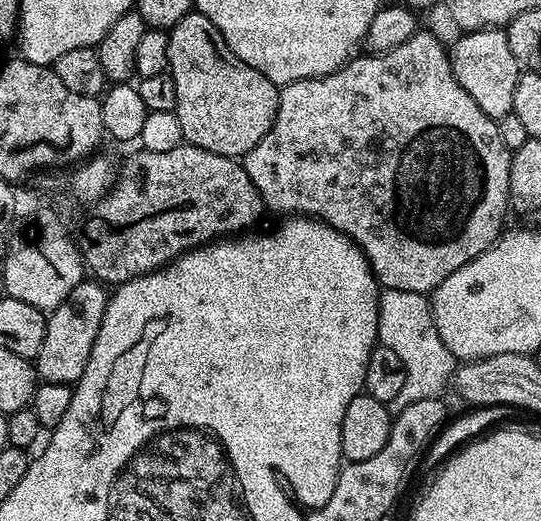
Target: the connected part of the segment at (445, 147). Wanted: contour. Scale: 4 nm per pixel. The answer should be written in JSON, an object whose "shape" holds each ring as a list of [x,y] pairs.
{"shape":[[[419,29],[395,49],[379,54],[366,54],[360,54],[328,75],[282,84],[279,87],[277,117],[269,133],[265,133],[265,137],[261,137],[261,141],[257,141],[257,145],[253,145],[253,149],[242,156],[241,162],[245,173],[249,173],[249,181],[253,181],[257,193],[270,210],[272,207],[275,211],[287,211],[283,213],[290,213],[295,217],[320,219],[353,240],[371,263],[371,270],[374,271],[380,288],[430,293],[437,285],[441,285],[441,281],[445,281],[445,277],[449,277],[449,273],[461,269],[461,265],[473,261],[473,257],[495,246],[504,230],[503,218],[509,215],[509,165],[512,151],[505,145],[505,141],[501,141],[498,122],[489,118],[481,105],[477,105],[477,101],[473,101],[473,97],[469,97],[469,93],[461,89],[451,68],[448,48],[445,43],[443,47],[437,36]]]}

